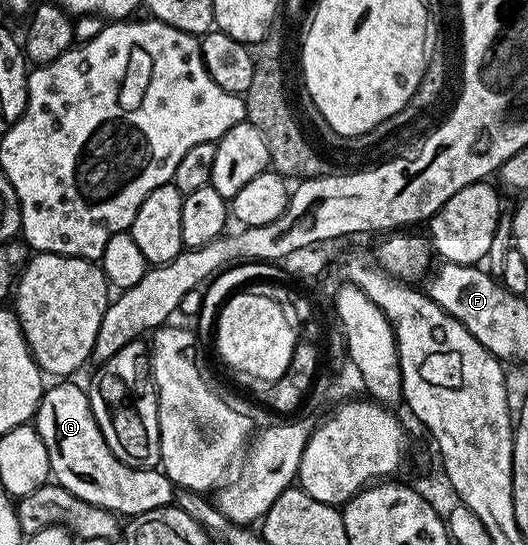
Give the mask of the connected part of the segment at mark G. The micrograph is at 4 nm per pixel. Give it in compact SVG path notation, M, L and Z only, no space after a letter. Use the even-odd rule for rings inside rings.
M55 381L46 388L35 410L33 426L45 441L54 482L73 497L97 505L116 517L144 515L153 509L172 506L176 488L168 475L154 467L125 465L105 445L105 437L94 419L88 392L75 381Z

